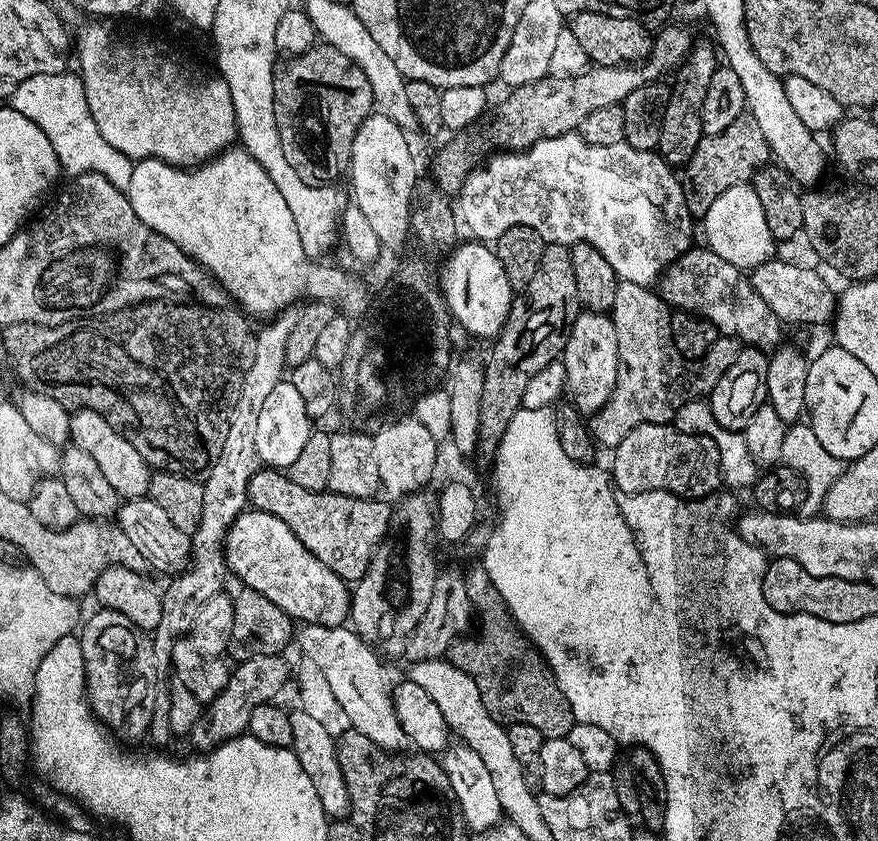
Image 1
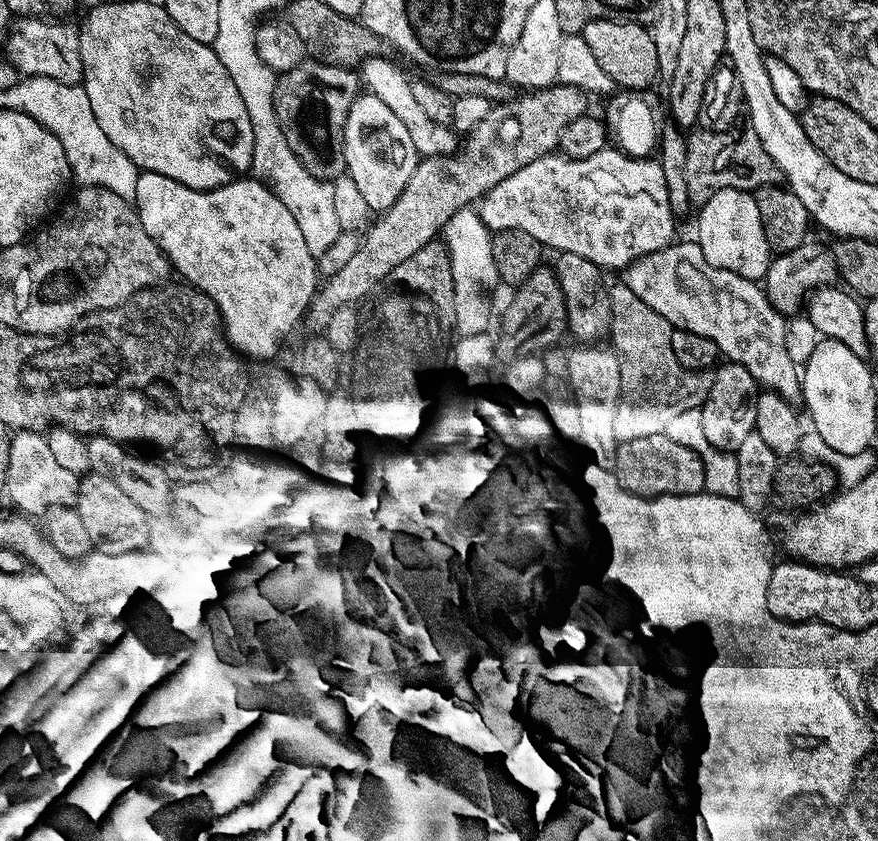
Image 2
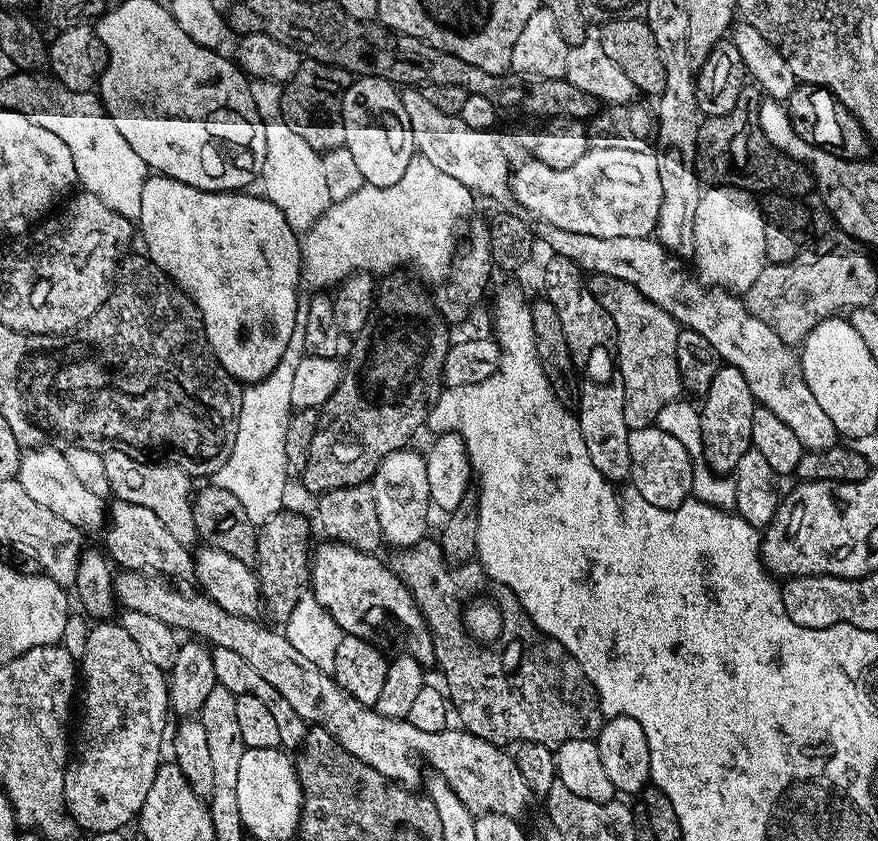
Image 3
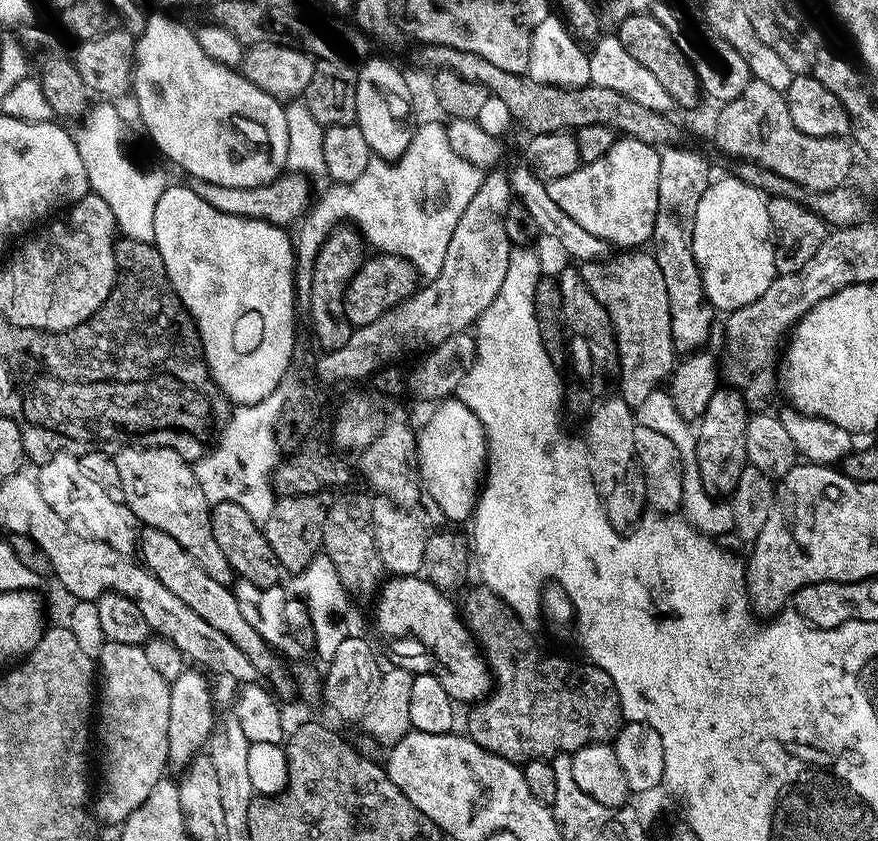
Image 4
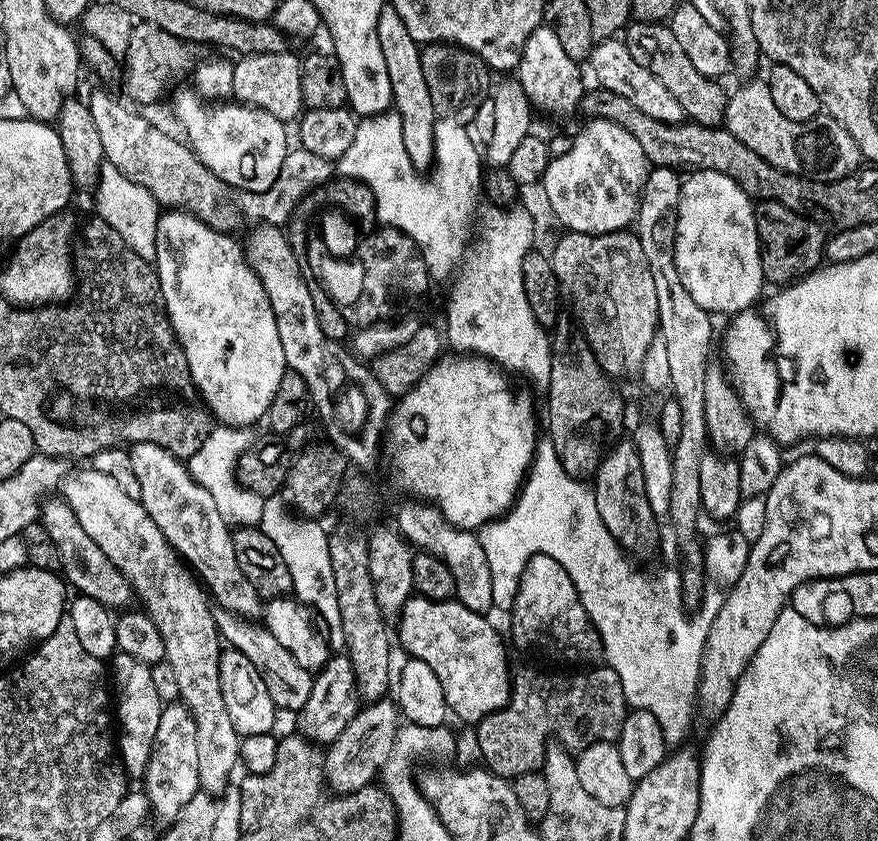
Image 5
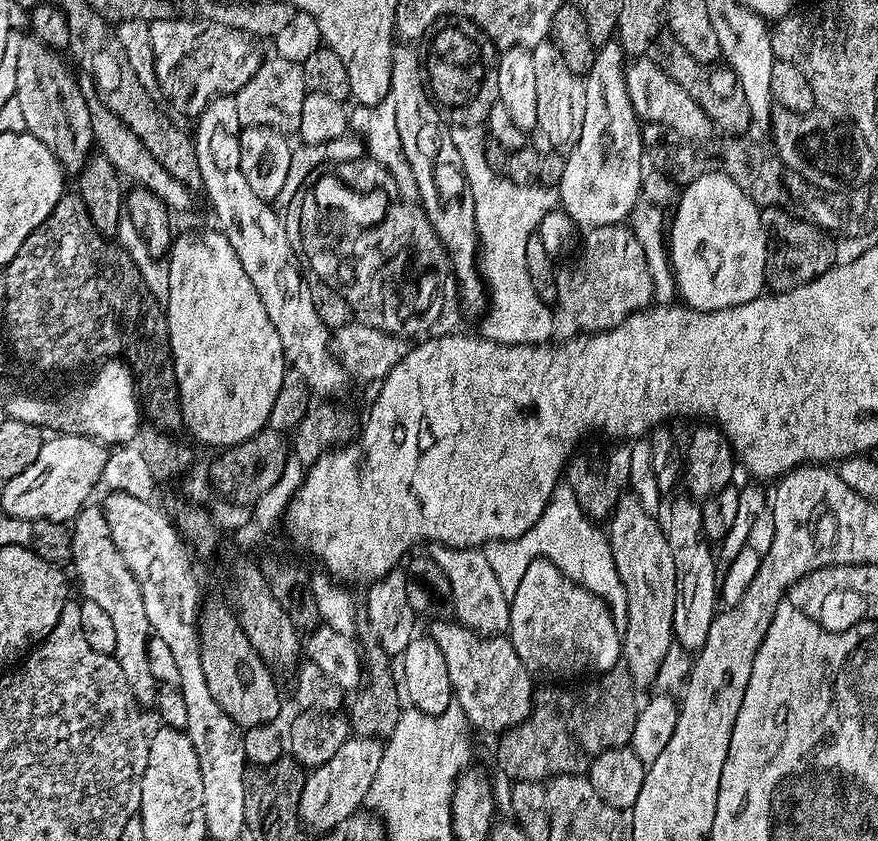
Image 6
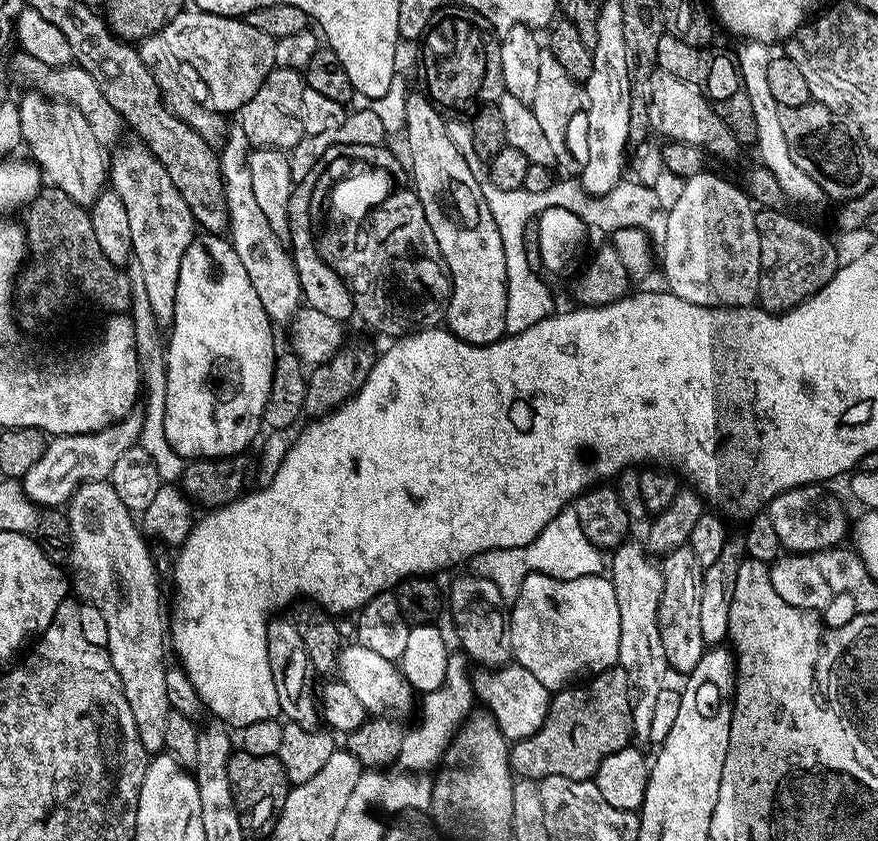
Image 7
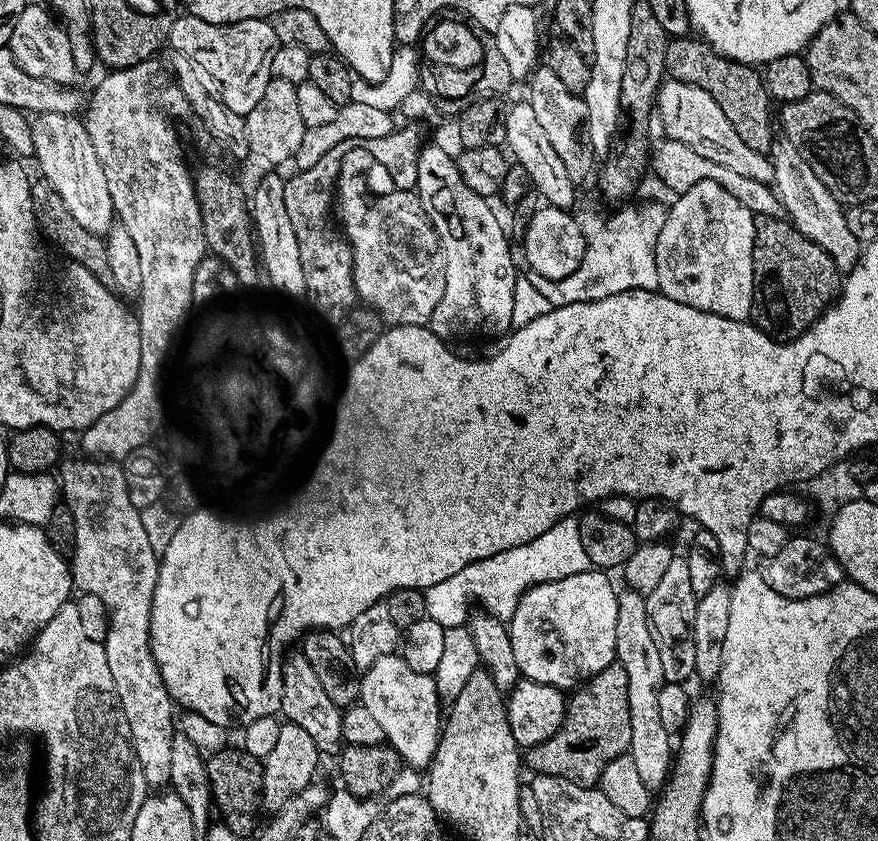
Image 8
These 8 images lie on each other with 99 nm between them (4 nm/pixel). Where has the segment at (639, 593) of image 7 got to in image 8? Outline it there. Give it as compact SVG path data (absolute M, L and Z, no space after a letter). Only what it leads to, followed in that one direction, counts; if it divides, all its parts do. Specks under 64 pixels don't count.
M633 590L621 591L618 595L616 660L626 671L627 678L631 728L628 755L636 763L637 772L640 773L641 781L648 792L656 794L671 775L674 742L672 734L666 730L659 715L658 694L666 683L666 678L662 673L662 658L659 657L656 639L652 637L652 625L648 623L644 602L645 597Z

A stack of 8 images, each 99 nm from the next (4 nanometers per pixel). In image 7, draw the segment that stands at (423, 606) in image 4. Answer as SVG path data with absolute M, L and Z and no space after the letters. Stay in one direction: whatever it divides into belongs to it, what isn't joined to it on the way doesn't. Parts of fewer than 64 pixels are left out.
M509 662L495 670L473 671L472 691L477 701L484 700L483 707L493 716L508 742L515 742L522 738L530 738L546 722L550 690L530 674L520 664Z

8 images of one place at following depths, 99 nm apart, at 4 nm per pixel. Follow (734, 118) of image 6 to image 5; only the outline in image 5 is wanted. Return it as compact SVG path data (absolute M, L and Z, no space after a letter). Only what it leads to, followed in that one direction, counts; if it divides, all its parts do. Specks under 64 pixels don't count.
M632 22L625 27L622 39L630 58L638 62L638 66L646 66L674 94L682 106L685 117L693 124L701 124L707 128L718 128L724 122L724 108L728 104L728 96L719 87L717 81L706 78L690 66L690 58L678 46L678 38L674 38L671 27L664 22Z

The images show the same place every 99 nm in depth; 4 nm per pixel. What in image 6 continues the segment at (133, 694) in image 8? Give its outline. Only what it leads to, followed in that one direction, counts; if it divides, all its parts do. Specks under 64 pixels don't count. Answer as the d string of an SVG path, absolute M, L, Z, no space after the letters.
M89 503L76 519L71 521L72 559L71 567L76 567L76 580L80 583L79 595L90 602L98 602L102 610L114 625L115 658L118 666L122 666L122 674L126 674L126 682L130 682L130 690L136 703L141 706L152 706L156 703L157 682L150 672L150 658L147 644L150 629L142 602L142 590L126 561L119 554L118 548L111 540L110 526L107 525L106 514L99 503Z

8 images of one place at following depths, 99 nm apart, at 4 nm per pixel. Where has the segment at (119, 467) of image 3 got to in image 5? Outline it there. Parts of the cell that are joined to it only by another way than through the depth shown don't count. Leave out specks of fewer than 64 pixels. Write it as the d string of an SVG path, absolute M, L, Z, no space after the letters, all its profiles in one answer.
M150 442L131 445L128 457L130 466L134 468L134 478L138 478L139 502L154 518L155 525L168 539L176 555L202 581L207 595L219 607L248 620L259 621L262 593L250 578L246 578L240 556L234 554L233 529L218 514L217 503L209 491L191 477L187 463L170 454L170 450Z

